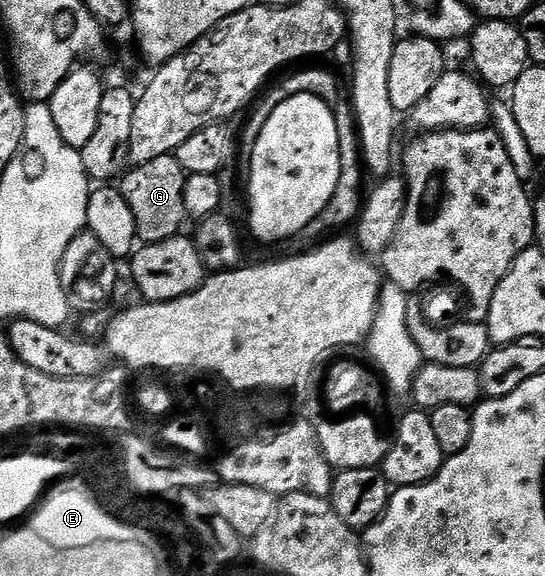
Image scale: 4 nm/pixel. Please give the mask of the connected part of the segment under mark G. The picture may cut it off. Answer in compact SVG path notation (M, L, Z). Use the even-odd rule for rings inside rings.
M171 155L133 166L121 178L120 188L128 207L132 207L132 219L136 219L139 242L147 245L160 243L183 232L182 224L188 221L188 214L184 207L184 187L187 176L184 167L180 167L177 156Z

